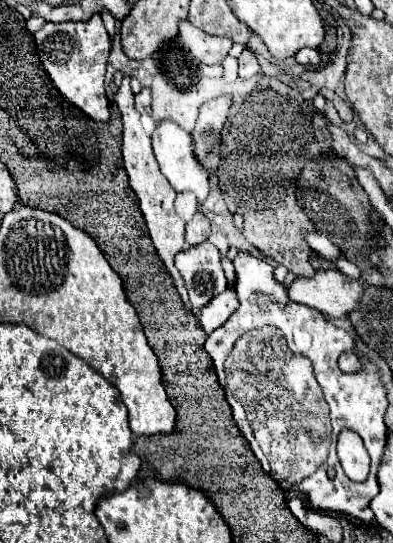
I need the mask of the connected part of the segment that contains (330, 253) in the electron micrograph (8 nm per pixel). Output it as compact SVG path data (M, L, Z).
M308 233L306 235L308 239L308 243L314 243L316 245L316 249L318 249L318 253L320 255L324 255L326 259L330 259L330 261L336 261L336 259L342 259L344 257L344 253L340 251L340 247L336 247L326 235L320 235L320 233Z

